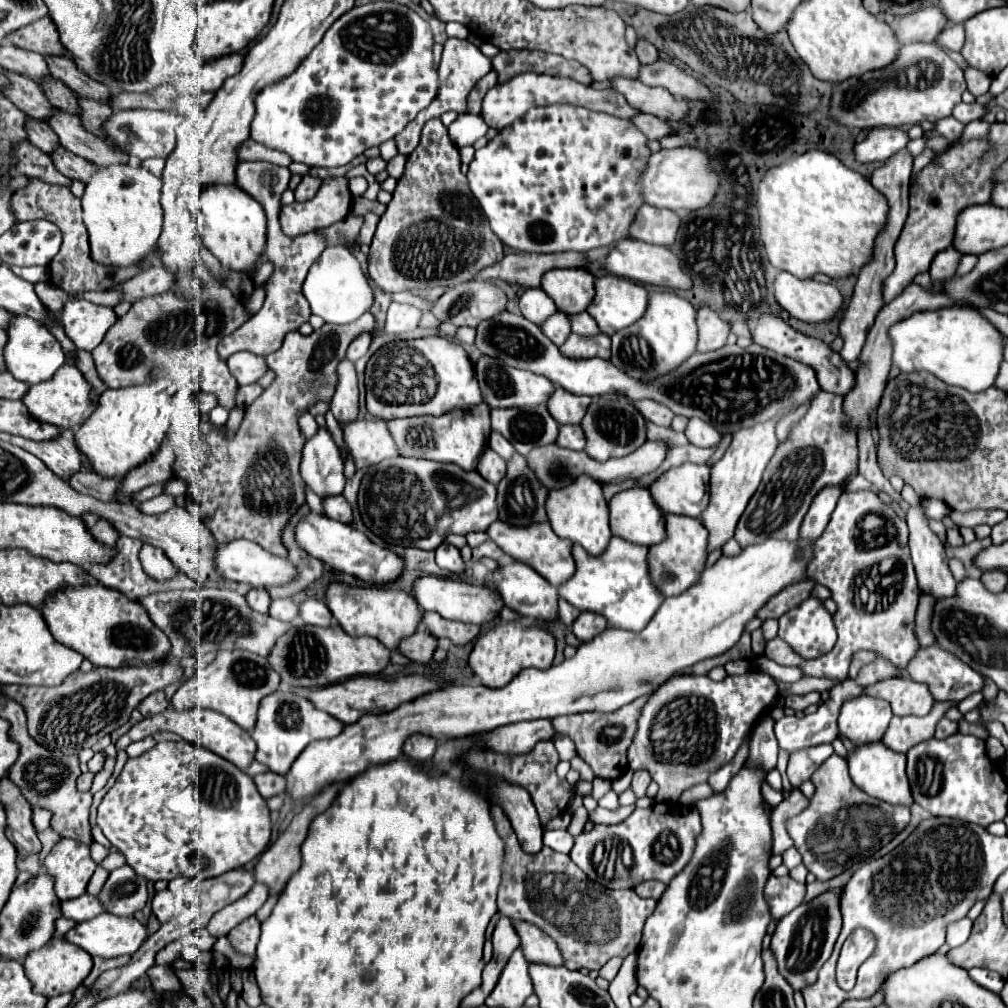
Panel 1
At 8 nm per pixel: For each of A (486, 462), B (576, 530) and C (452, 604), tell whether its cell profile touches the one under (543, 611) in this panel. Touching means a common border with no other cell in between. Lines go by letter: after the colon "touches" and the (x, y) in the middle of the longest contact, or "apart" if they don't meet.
A: apart
B: apart
C: touches (500, 596)

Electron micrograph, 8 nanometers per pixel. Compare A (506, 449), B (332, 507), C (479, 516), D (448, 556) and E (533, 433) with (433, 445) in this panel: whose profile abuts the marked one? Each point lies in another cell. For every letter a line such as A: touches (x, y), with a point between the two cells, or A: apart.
A: touches (487, 439)
B: apart
C: touches (438, 461)
D: apart
E: touches (489, 420)

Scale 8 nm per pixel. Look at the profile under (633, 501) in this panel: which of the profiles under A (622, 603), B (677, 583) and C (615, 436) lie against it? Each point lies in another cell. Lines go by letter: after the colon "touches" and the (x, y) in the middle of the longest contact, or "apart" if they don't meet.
A: touches (630, 541)
B: touches (666, 533)
C: apart

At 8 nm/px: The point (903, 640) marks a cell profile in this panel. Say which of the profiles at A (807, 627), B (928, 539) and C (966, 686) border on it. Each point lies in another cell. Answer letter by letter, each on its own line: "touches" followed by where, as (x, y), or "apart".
A: touches (818, 656)
B: touches (910, 556)
C: touches (911, 659)

